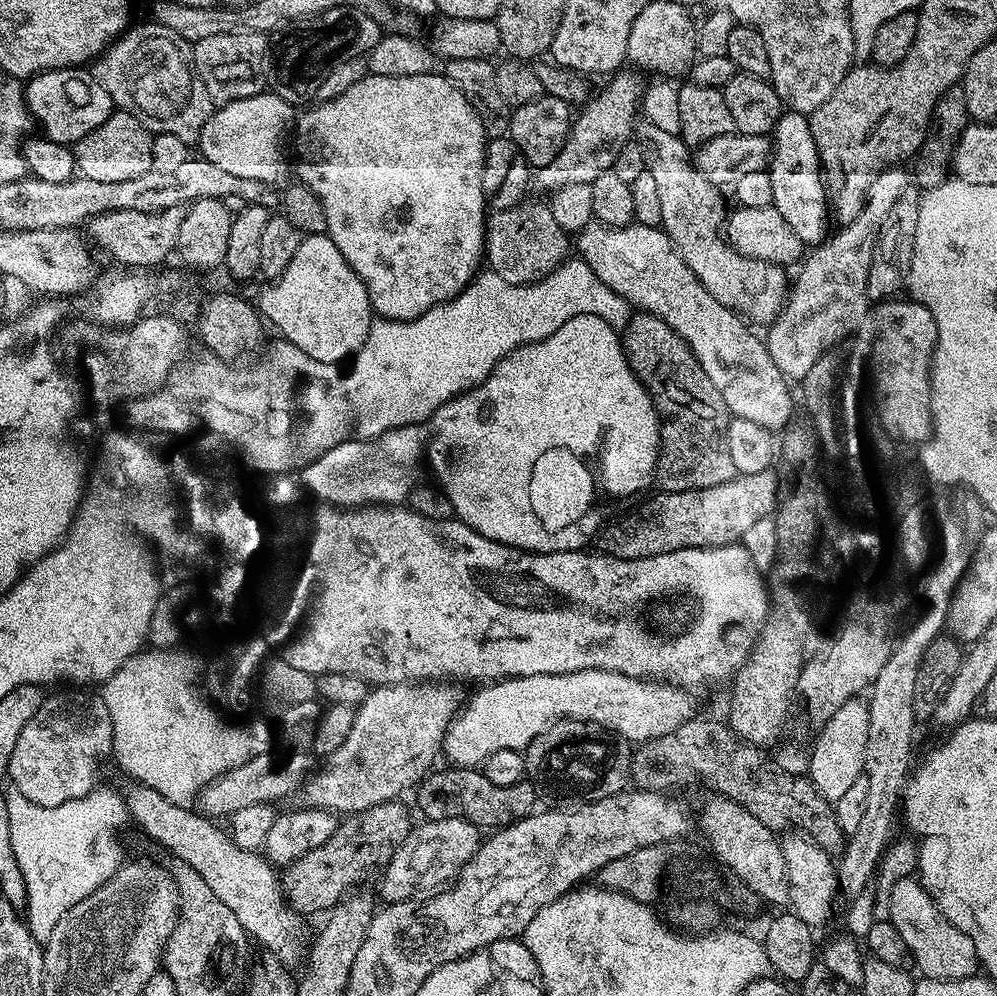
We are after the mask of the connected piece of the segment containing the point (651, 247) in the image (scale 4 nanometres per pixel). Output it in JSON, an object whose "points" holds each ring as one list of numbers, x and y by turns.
{"points":[[593,222,588,225,587,228,578,233,575,237,574,244,580,247,579,255,582,257,585,264,589,264,596,272,596,277,606,286,610,286,619,294,619,296,628,301,629,305,633,309,641,310,643,312,649,312,652,316,658,316,665,320,673,330,675,330,689,345,692,347,692,352,696,355,696,360,699,361,702,366,702,370,710,378,710,382,714,382,714,386,718,386,718,394,722,394,722,402,726,402,726,406,732,411,733,417,737,420,746,420,748,422,758,422,760,426,766,426,773,430,784,430,793,423,794,417,792,417,792,411,795,410,796,404,792,401,792,392,788,389,790,384,789,377,785,376,784,371,777,366,774,362,774,358,770,358,768,353,767,343,763,339,760,340,743,324,745,321,741,319,737,313,732,309,722,306,722,302,718,302,718,298,714,298,711,292,706,290,706,286,702,286,702,282,698,277,692,273,688,263,682,258,682,254,676,249,675,242,668,237,668,233,664,231,663,227,652,227,650,225,644,225,637,222,626,225,625,228,610,228,607,224,601,224,599,222]]}

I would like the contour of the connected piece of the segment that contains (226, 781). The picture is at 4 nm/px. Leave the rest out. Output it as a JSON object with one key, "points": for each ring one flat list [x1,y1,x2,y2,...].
{"points":[[294,750,287,753,288,756,284,758,276,758,270,752,263,752,256,756,252,756,245,763,231,768,226,774,213,780,199,793,198,801,200,800,199,809,210,818,220,818,216,816,223,816,228,818,236,811,248,806,254,806,258,803,275,803,276,800,290,795,292,792,296,793,303,787,305,780,315,771,316,760,315,755,308,750]]}

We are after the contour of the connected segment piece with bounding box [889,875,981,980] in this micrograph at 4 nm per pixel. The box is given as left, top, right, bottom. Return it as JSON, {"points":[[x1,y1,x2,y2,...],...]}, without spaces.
{"points":[[915,875,906,876,891,889,890,919,912,951,915,967,920,967,919,975,939,980,961,980,977,975,981,962,974,942,967,932,948,921,919,879]]}

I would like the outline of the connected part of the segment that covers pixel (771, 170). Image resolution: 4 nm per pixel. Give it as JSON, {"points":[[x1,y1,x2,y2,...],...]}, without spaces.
{"points":[[785,111,774,129,774,147,767,172,773,186,772,203,805,245,824,243,830,235,828,228,828,192,820,173,822,157,812,137,812,125,803,112]]}

